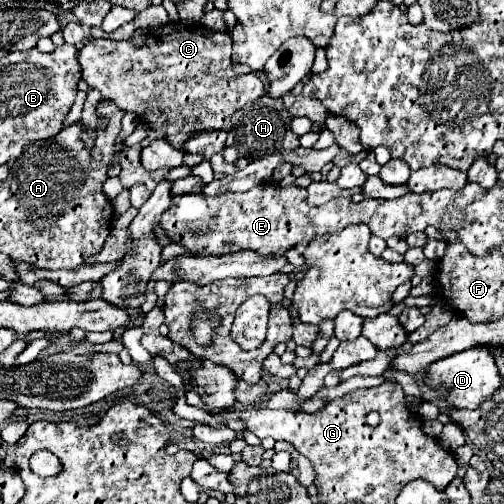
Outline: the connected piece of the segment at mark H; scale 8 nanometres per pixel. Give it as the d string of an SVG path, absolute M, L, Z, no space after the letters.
M262 96L254 104L234 114L232 118L234 128L228 132L226 146L236 148L240 156L252 156L252 158L266 156L266 154L278 154L278 152L282 154L292 152L300 144L298 144L298 136L290 130L290 122L292 122L292 116L286 112L282 100L272 100L268 96Z

